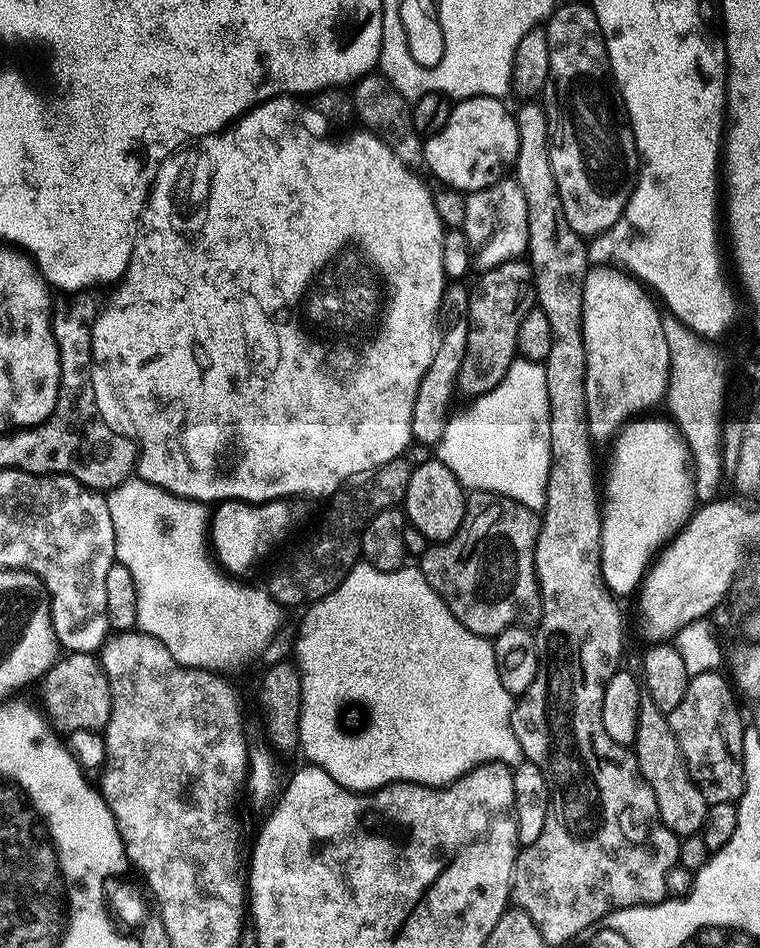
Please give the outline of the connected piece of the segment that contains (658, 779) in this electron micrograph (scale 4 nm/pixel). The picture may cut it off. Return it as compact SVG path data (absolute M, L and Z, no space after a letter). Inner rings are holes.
M641 695L640 725L634 745L638 770L642 778L646 778L650 790L654 790L654 802L658 802L660 821L678 837L694 836L707 822L710 805L706 798L702 798L702 790L698 790L690 778L682 750L678 746L678 738L674 738L674 730L670 730L665 709L660 709L656 704L659 703L652 696Z

